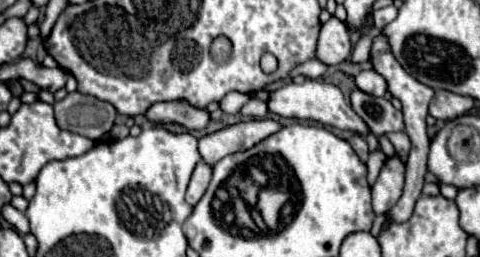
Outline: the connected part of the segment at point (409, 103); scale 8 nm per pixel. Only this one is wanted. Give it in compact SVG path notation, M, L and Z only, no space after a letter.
M380 35L372 47L372 63L374 63L374 69L380 71L380 75L384 75L386 83L388 83L388 91L392 93L392 97L400 99L402 103L402 113L404 113L404 133L410 137L412 141L412 149L410 149L410 157L408 157L408 163L406 163L406 185L404 185L404 193L402 197L398 199L398 203L386 211L388 219L394 221L394 223L404 223L410 219L412 211L414 211L414 205L416 205L416 199L422 195L422 187L424 187L424 175L428 171L426 167L426 159L428 159L428 147L430 147L430 139L428 139L428 133L426 133L426 115L428 115L428 103L434 95L434 89L430 89L428 85L412 79L402 67L400 63L396 63L394 55L388 51L388 41L384 39L384 35Z

